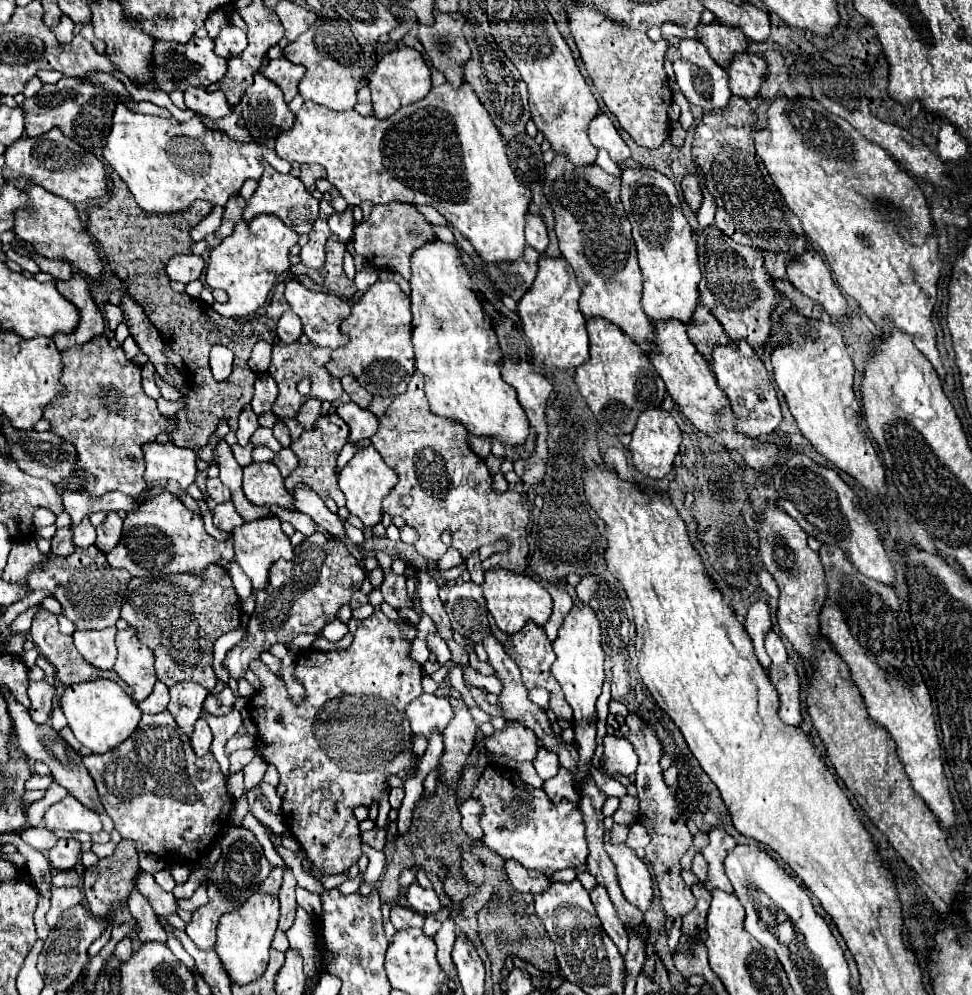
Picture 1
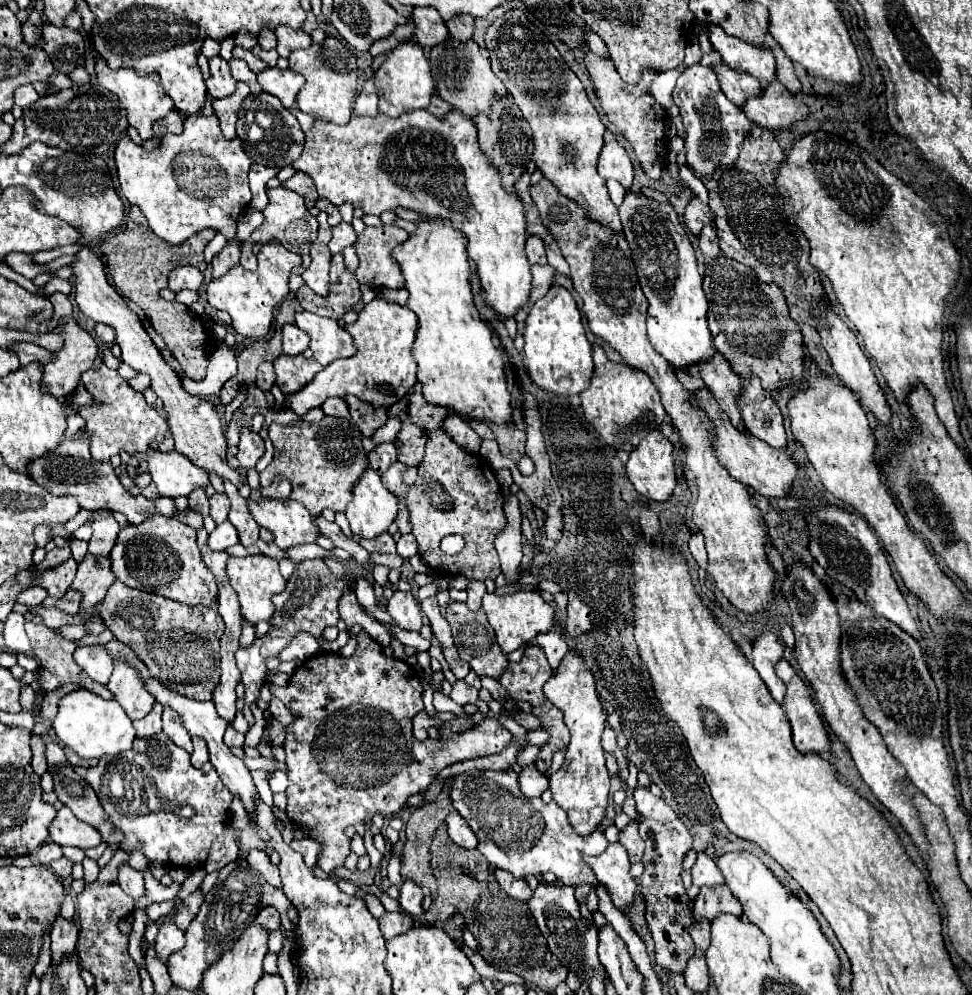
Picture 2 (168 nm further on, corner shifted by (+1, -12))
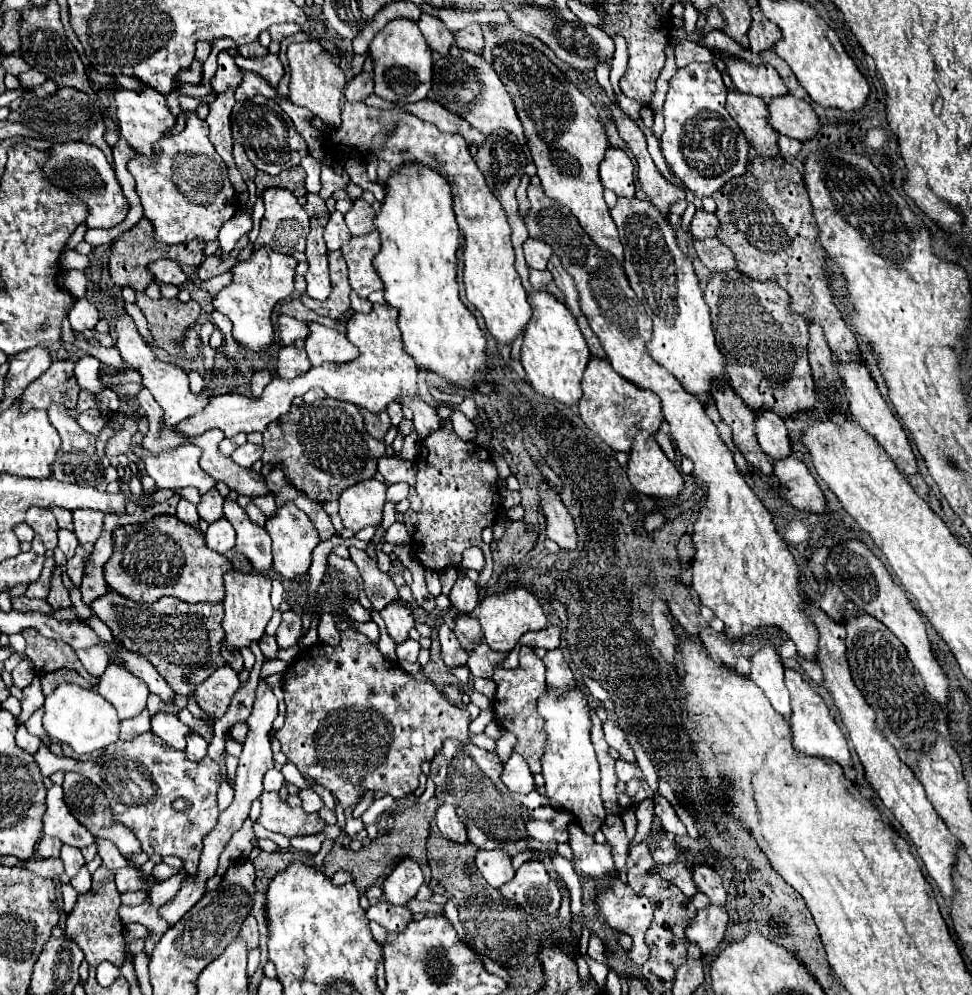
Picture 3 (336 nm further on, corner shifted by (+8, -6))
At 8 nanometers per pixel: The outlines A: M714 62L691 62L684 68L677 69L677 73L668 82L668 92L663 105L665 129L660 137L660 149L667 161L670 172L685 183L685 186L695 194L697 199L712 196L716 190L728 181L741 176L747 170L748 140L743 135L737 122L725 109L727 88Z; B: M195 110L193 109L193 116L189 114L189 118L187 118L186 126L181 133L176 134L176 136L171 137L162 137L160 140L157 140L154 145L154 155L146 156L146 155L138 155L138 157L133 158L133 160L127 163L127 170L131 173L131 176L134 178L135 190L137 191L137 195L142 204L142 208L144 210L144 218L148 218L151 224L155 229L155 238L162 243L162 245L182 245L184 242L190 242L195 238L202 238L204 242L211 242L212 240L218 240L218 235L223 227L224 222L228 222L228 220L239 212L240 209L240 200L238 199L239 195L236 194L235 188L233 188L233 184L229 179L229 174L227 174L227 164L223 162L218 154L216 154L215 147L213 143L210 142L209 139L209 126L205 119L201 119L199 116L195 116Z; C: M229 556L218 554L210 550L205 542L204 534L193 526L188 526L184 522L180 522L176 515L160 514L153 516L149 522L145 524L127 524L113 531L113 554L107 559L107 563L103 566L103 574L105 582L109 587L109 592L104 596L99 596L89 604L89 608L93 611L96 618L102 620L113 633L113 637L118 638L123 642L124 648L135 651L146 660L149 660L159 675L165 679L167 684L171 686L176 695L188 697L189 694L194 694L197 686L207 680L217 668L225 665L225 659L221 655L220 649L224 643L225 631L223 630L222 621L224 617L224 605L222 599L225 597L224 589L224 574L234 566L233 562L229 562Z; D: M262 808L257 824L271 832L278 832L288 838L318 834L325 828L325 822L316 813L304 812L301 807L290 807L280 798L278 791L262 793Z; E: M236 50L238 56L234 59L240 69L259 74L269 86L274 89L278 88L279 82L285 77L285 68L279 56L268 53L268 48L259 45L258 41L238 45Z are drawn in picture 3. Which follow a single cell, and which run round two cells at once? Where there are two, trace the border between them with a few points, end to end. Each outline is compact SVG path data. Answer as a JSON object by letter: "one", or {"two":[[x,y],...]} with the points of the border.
{"A":"one","B":"one","C":{"two":[[109,589],[147,602],[165,595],[174,596],[189,603],[201,601],[221,602]]},"D":"one","E":{"two":[[268,53],[260,56],[238,55]]}}

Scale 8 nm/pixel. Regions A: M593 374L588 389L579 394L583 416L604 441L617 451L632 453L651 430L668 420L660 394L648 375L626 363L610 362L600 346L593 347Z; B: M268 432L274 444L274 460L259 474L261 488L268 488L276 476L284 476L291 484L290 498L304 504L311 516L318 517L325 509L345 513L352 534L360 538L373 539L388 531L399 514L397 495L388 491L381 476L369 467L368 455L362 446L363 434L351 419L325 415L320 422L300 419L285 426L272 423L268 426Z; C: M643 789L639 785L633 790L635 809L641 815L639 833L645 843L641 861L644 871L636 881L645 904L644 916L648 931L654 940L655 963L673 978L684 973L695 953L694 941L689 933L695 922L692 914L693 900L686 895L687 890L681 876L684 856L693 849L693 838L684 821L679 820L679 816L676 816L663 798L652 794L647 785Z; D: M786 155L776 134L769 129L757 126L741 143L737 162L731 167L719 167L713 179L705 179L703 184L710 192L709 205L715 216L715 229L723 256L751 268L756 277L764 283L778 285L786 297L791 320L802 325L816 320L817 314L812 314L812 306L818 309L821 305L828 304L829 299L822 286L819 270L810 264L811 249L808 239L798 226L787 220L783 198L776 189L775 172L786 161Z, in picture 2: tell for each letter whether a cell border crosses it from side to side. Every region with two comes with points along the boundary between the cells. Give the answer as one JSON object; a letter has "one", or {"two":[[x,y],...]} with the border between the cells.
{"A":"one","B":{"two":[[369,467],[361,474],[353,486],[352,498],[346,505],[345,512]]},"C":"one","D":"one"}

